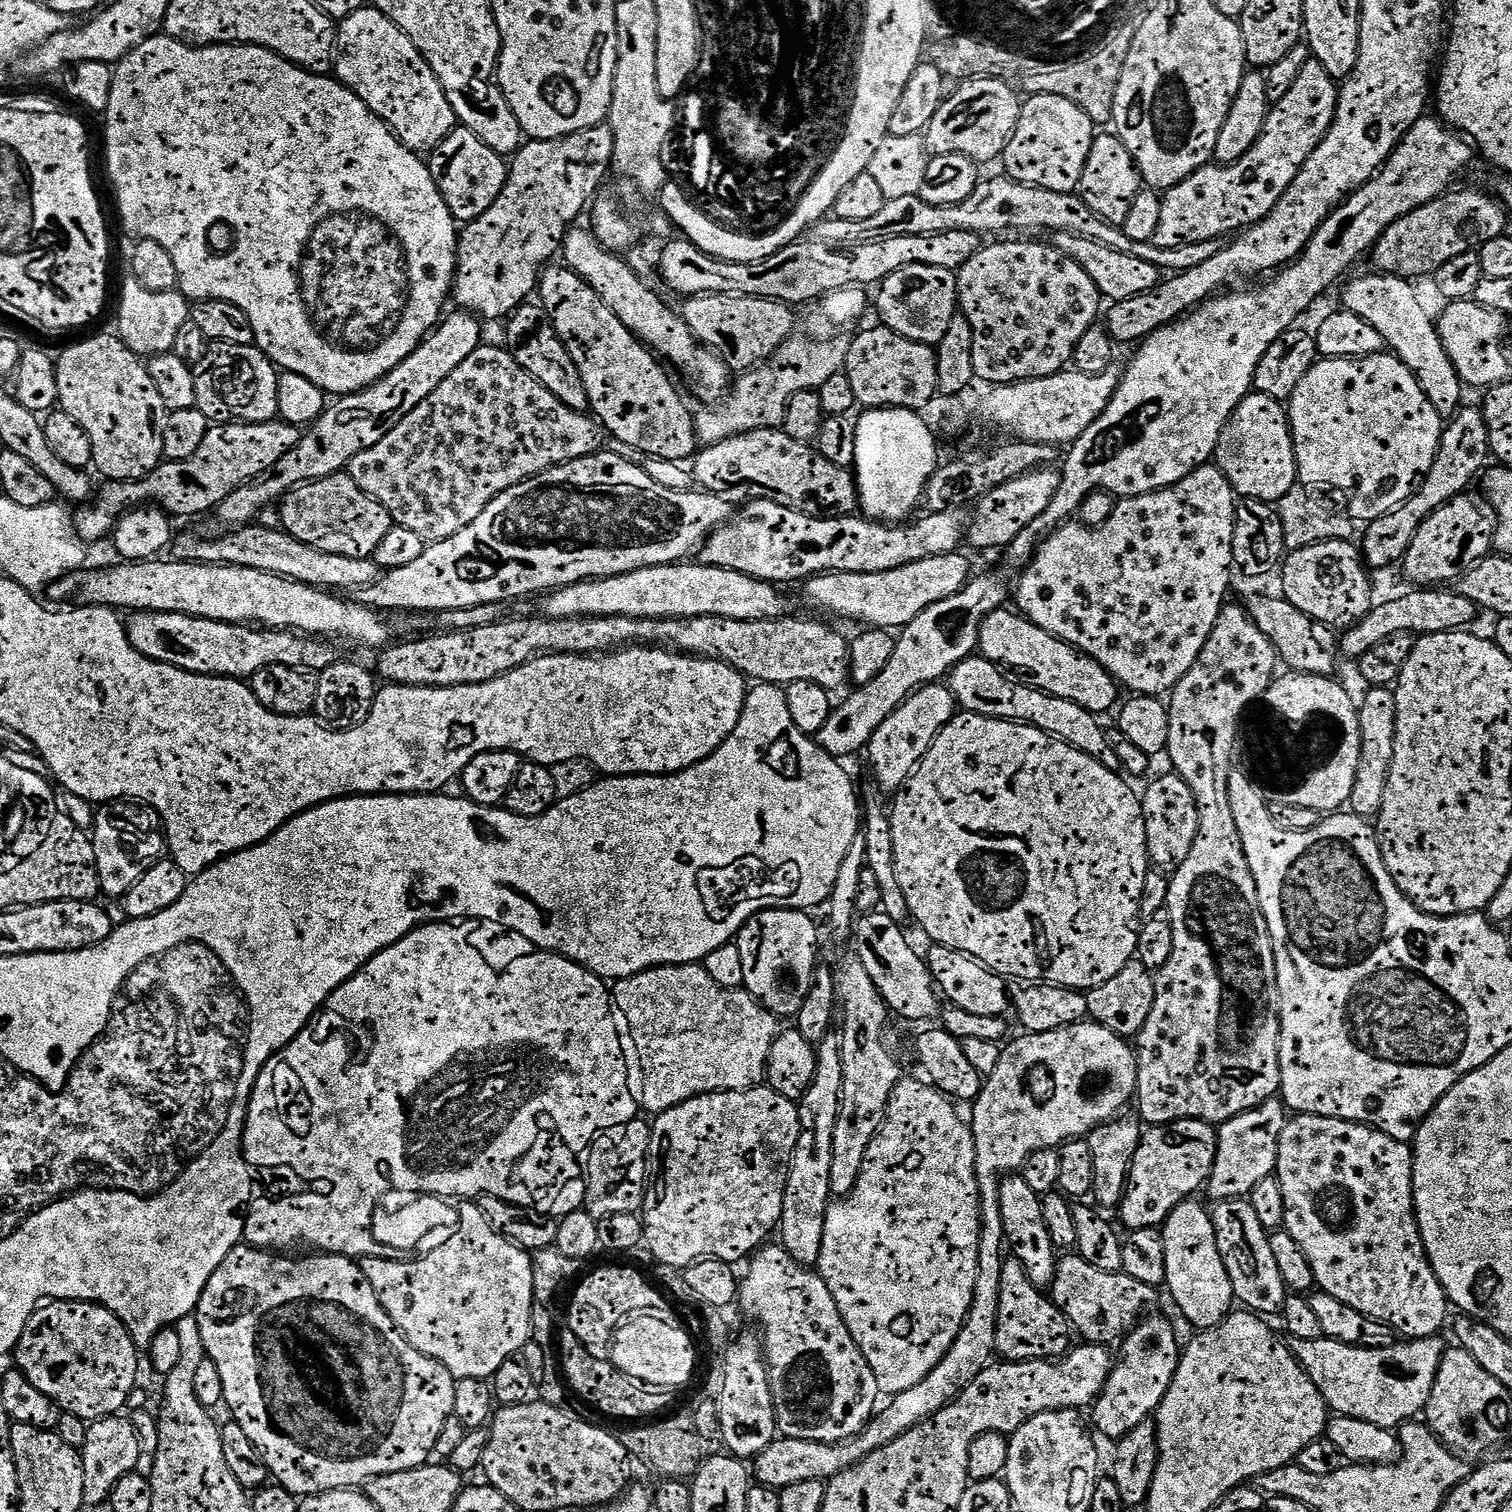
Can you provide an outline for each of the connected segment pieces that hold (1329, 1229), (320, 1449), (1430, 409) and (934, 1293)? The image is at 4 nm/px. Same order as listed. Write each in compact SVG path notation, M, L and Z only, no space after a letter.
M1296 1114L1285 1123L1280 1135L1274 1175L1280 1181L1282 1194L1286 1197L1284 1228L1294 1238L1294 1242L1298 1242L1298 1246L1302 1246L1306 1258L1310 1258L1310 1266L1314 1270L1314 1278L1319 1291L1325 1292L1327 1296L1338 1298L1338 1302L1352 1304L1354 1310L1358 1310L1363 1316L1387 1324L1389 1328L1395 1330L1399 1335L1401 1332L1404 1335L1401 1337L1432 1338L1439 1333L1436 1331L1448 1320L1450 1301L1434 1274L1432 1263L1428 1260L1422 1242L1420 1227L1416 1221L1416 1197L1412 1190L1412 1148L1405 1141L1390 1138L1386 1134L1379 1132L1377 1128L1369 1128L1367 1124L1355 1124L1349 1120L1326 1118L1325 1116Z
M238 1246L230 1250L222 1266L218 1266L210 1282L206 1282L206 1290L202 1290L202 1298L194 1313L207 1359L212 1360L214 1366L218 1366L218 1374L222 1374L224 1404L232 1411L231 1419L246 1430L246 1438L250 1438L250 1442L254 1442L262 1454L271 1479L293 1496L303 1498L339 1488L355 1489L367 1485L375 1476L398 1474L402 1470L414 1470L429 1463L436 1450L438 1434L442 1434L442 1426L446 1426L448 1419L454 1415L456 1377L446 1370L446 1366L408 1343L382 1306L374 1286L370 1286L370 1278L366 1278L355 1260L327 1254L308 1254L305 1260L291 1260L288 1256L291 1255L251 1246Z
M1382 351L1376 356L1363 356L1357 360L1350 358L1317 359L1316 365L1308 371L1306 378L1302 378L1302 382L1298 382L1294 394L1286 401L1286 411L1288 425L1292 431L1292 445L1296 455L1296 474L1299 483L1305 486L1329 484L1332 488L1341 488L1342 491L1348 492L1349 500L1346 512L1357 522L1377 520L1382 514L1386 514L1408 501L1418 482L1423 480L1424 475L1430 470L1430 466L1438 454L1445 426L1445 421L1438 414L1438 410L1434 410L1434 406L1430 406L1430 398L1426 398L1422 386L1418 386L1411 370L1397 356L1391 355L1387 351Z
M901 1078L896 1083L890 1094L890 1102L882 1126L866 1150L866 1158L862 1162L862 1174L858 1174L858 1182L854 1190L849 1196L829 1203L826 1226L822 1234L822 1254L818 1265L820 1276L826 1282L826 1286L830 1286L830 1294L834 1294L834 1302L854 1342L858 1342L858 1346L864 1351L866 1362L870 1362L870 1370L874 1370L874 1378L878 1378L881 1393L889 1397L910 1390L910 1386L918 1386L918 1382L922 1382L922 1378L926 1378L930 1370L938 1367L940 1360L958 1338L961 1326L964 1325L974 1294L974 1282L978 1275L980 1187L976 1181L976 1147L972 1130L966 1123L965 1117L963 1120L956 1113L957 1105L949 1097L931 1083L920 1080Z

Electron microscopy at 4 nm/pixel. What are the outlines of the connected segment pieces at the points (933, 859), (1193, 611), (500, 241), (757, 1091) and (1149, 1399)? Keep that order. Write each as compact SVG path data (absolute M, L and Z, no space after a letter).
M966 711L953 716L951 722L936 735L932 749L924 755L907 784L900 789L895 797L896 805L890 808L894 830L894 866L911 919L920 923L921 930L929 936L932 944L970 954L1005 978L1057 984L1077 990L1097 988L1102 982L1110 982L1110 978L1114 978L1114 974L1118 974L1118 970L1122 970L1122 966L1136 956L1142 927L1140 904L1136 900L1146 896L1150 871L1144 806L1138 792L1127 782L1119 771L1102 766L1074 746L1047 736L1029 724L995 720Z
M1209 462L1201 468L1195 468L1186 478L1182 478L1169 488L1160 488L1157 492L1147 492L1141 496L1130 496L1121 499L1116 509L1102 522L1102 526L1088 528L1079 522L1065 522L1059 528L1048 533L1041 539L1035 556L1028 563L1027 568L1019 573L1020 585L1014 588L1014 604L1023 615L1028 617L1034 626L1054 634L1058 639L1073 644L1080 652L1085 652L1094 658L1108 673L1115 678L1117 685L1129 688L1129 693L1142 696L1159 697L1161 694L1171 693L1176 684L1192 669L1198 654L1202 654L1202 646L1210 638L1214 626L1224 608L1228 587L1232 584L1234 561L1232 559L1232 543L1234 542L1234 518L1238 497L1232 490L1232 484L1221 468Z
M607 123L569 136L559 136L556 140L528 140L511 157L508 183L504 185L494 206L490 206L490 210L486 210L486 214L482 214L477 220L463 225L459 233L454 281L454 300L460 303L457 305L485 321L503 321L511 317L527 301L524 299L531 292L533 295L537 291L542 269L551 261L548 259L555 252L557 255L561 251L569 227L579 221L576 219L579 218L580 211L584 207L585 211L593 197L601 191L600 183L603 182L604 175L609 175L613 154L614 134Z
M767 1086L747 1088L741 1092L707 1092L690 1098L670 1110L659 1113L651 1121L652 1145L648 1151L651 1171L654 1179L647 1189L642 1209L644 1222L644 1244L652 1251L652 1256L668 1268L683 1270L700 1260L725 1260L735 1265L736 1260L747 1261L769 1239L768 1235L777 1231L782 1218L782 1198L788 1185L788 1171L792 1165L792 1156L796 1153L796 1143L800 1137L800 1110L797 1101L778 1094Z
M1164 1316L1141 1319L1123 1337L1120 1346L1120 1356L1118 1352L1118 1359L1113 1363L1104 1391L1090 1408L1094 1428L1096 1423L1095 1431L1109 1436L1112 1442L1119 1442L1126 1434L1130 1434L1130 1430L1134 1430L1134 1426L1155 1413L1162 1398L1168 1393L1182 1355L1182 1340L1180 1344L1180 1336L1176 1333L1175 1326Z

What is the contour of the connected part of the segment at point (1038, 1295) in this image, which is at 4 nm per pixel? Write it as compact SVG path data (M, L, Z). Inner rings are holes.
M1015 1258L1005 1259L1002 1266L1002 1282L998 1292L998 1330L996 1331L996 1356L1004 1362L1021 1360L1052 1360L1068 1355L1074 1344L1074 1329L1068 1319L1058 1310L1058 1306L1041 1289L1035 1288L1026 1278L1022 1262Z

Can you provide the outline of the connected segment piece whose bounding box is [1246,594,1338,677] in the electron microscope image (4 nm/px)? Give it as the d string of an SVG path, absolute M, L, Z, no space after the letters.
M1283 595L1276 596L1252 596L1246 602L1248 616L1270 638L1270 642L1276 647L1277 657L1289 664L1291 671L1296 674L1309 676L1331 677L1336 668L1336 656L1338 657L1338 636L1333 629L1326 624L1320 624L1314 618L1302 614L1298 606L1294 606Z

